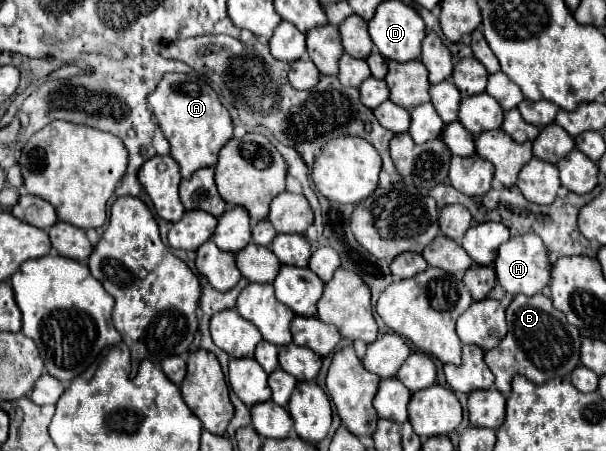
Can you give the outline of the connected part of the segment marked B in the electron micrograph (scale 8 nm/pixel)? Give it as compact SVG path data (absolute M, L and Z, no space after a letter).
M543 294L535 296L515 296L507 308L509 332L503 342L485 352L485 364L495 374L495 388L509 396L511 380L515 374L525 376L535 384L543 384L557 376L569 376L579 364L579 330L567 322L565 314L553 308L551 298Z

